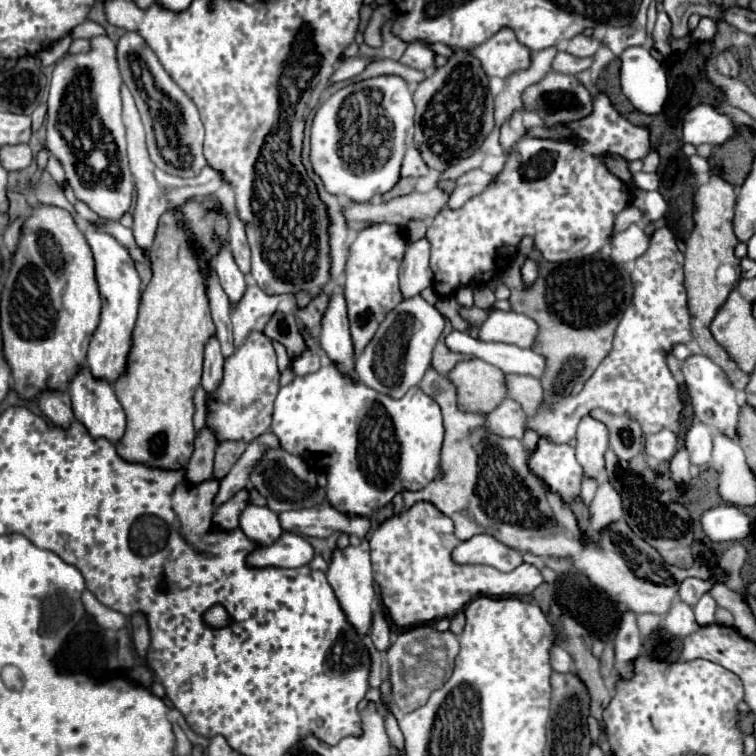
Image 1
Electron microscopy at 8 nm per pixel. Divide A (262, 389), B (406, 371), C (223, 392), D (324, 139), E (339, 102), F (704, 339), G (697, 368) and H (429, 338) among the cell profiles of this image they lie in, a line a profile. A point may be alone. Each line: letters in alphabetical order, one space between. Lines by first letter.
A C
B H
D E
F
G

